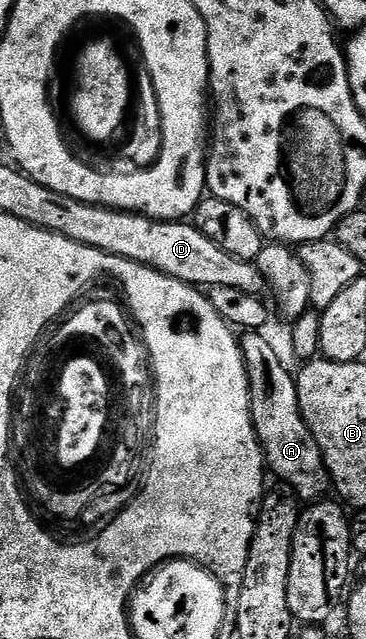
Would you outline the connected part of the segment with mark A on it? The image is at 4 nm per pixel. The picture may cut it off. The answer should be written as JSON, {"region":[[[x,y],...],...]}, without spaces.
{"region":[[[247,331],[239,342],[249,379],[251,418],[259,446],[263,448],[263,460],[266,468],[270,472],[272,469],[279,476],[278,480],[295,492],[300,502],[322,501],[332,492],[333,486],[321,447],[317,447],[317,439],[313,439],[313,431],[309,431],[301,415],[293,373],[283,366],[278,351],[263,336],[259,331]]]}

